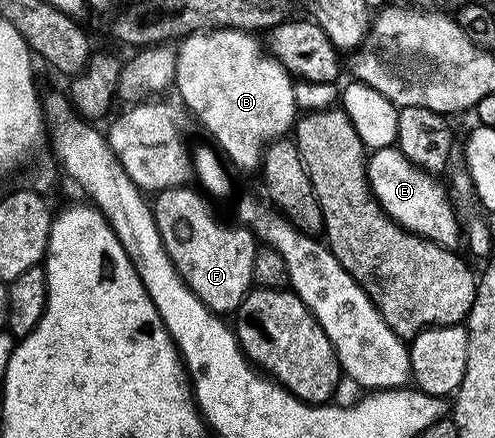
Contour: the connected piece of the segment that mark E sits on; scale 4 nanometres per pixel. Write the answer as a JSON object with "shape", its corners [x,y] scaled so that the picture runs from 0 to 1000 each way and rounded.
{"shape":[[[804,336],[768,338],[747,358],[741,404],[749,418],[749,441],[774,482],[798,509],[810,514],[832,539],[853,539],[891,557],[905,571],[925,568],[927,502],[919,495],[919,475],[911,468],[913,450],[885,420],[873,395],[855,390]]]}

